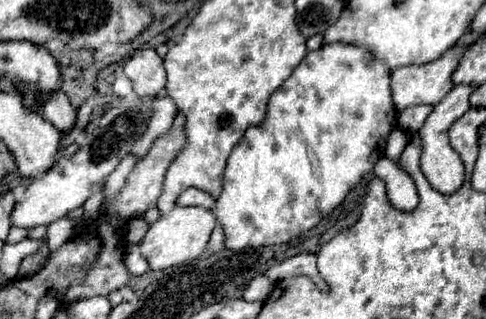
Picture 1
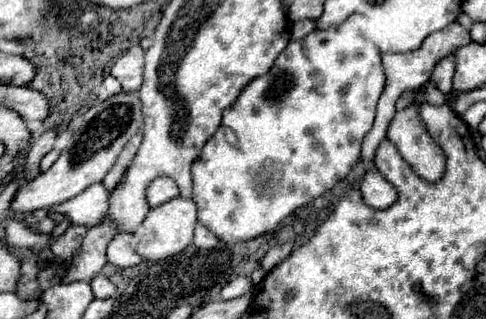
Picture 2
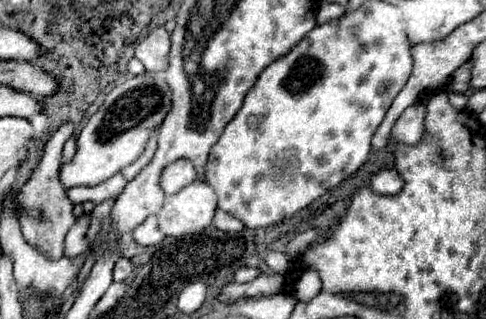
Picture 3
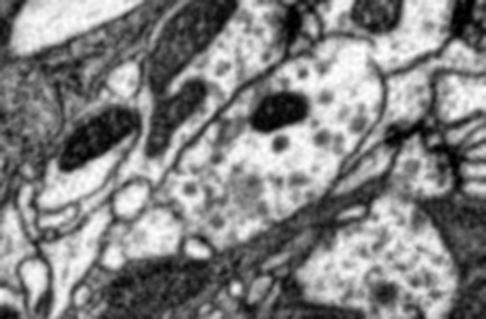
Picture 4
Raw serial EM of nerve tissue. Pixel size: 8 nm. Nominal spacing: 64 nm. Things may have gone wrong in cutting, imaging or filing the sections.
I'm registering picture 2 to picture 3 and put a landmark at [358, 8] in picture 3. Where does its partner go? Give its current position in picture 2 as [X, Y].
[336, 19]

